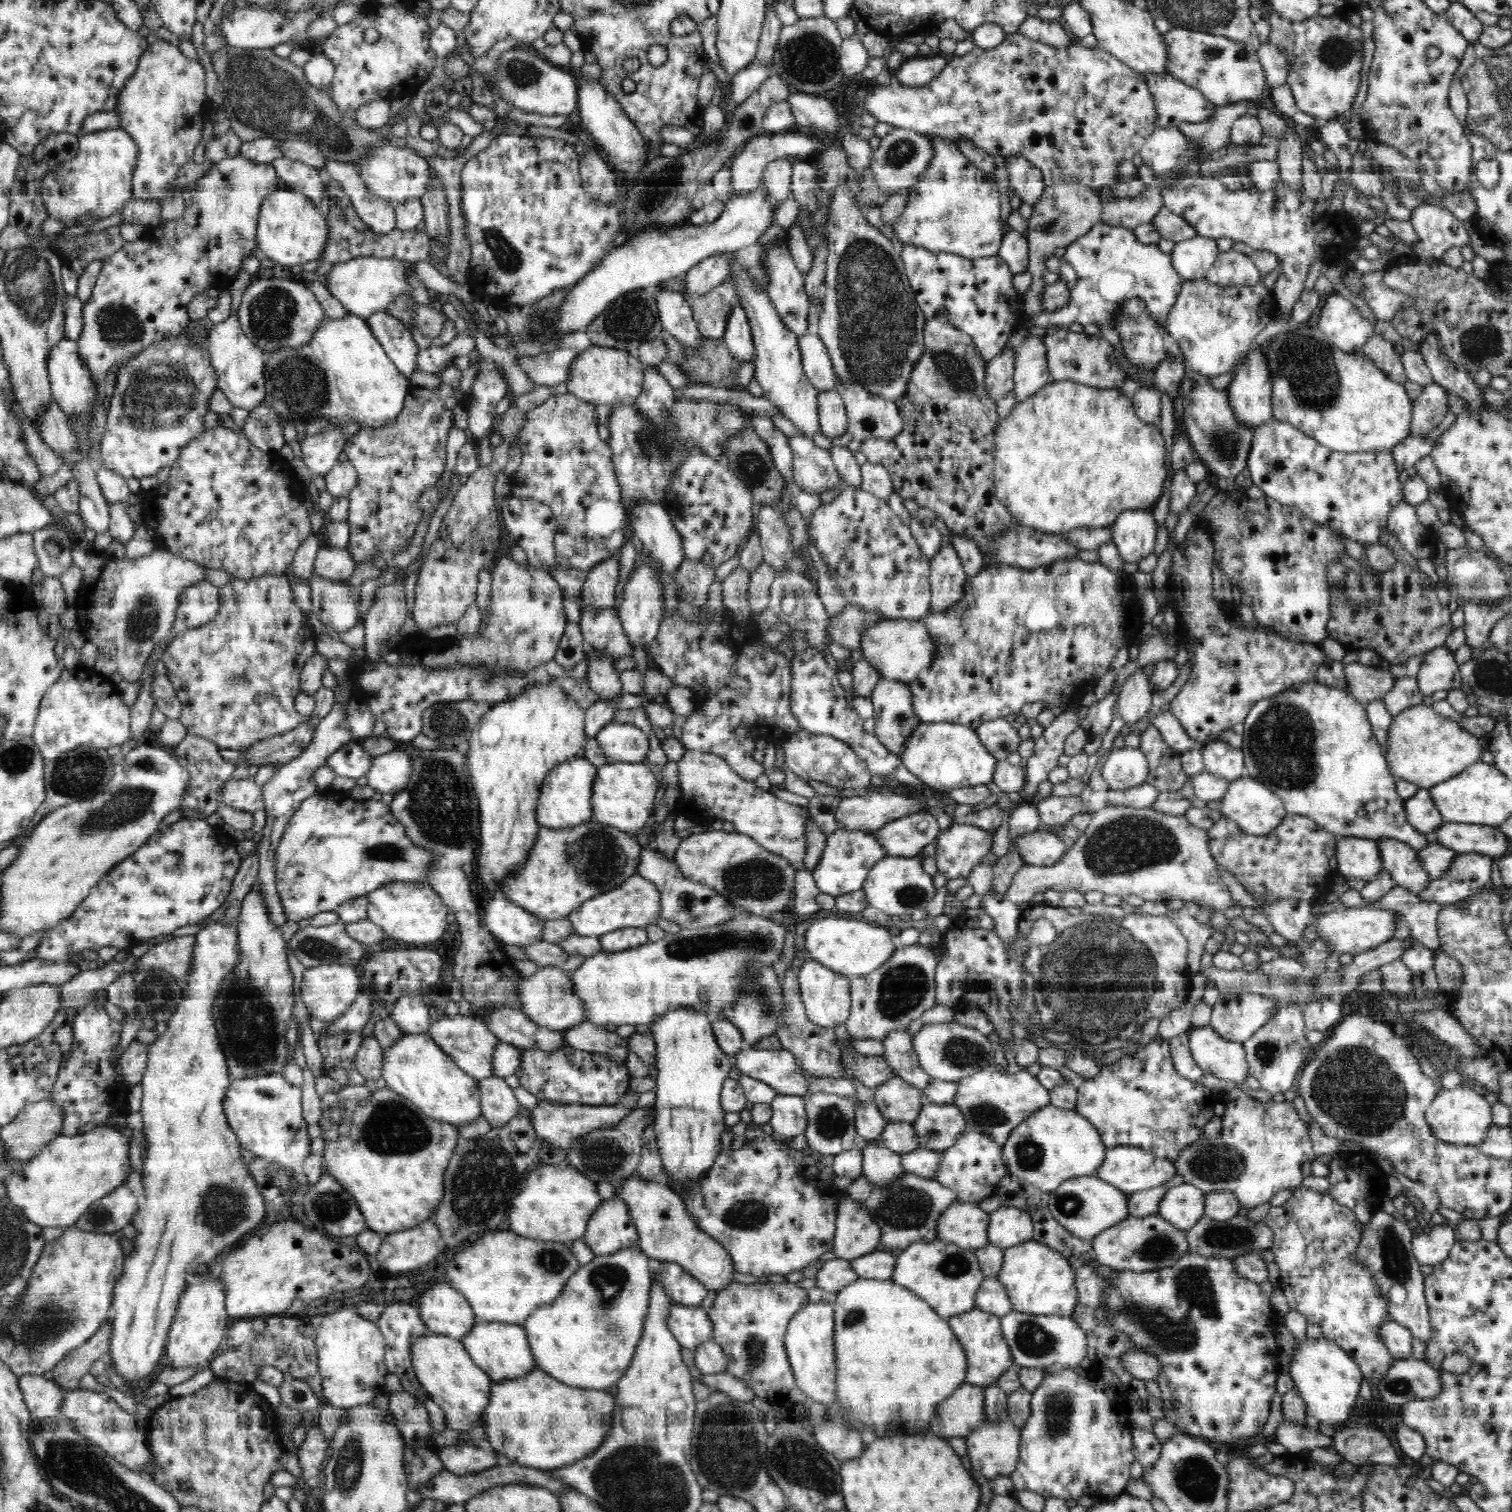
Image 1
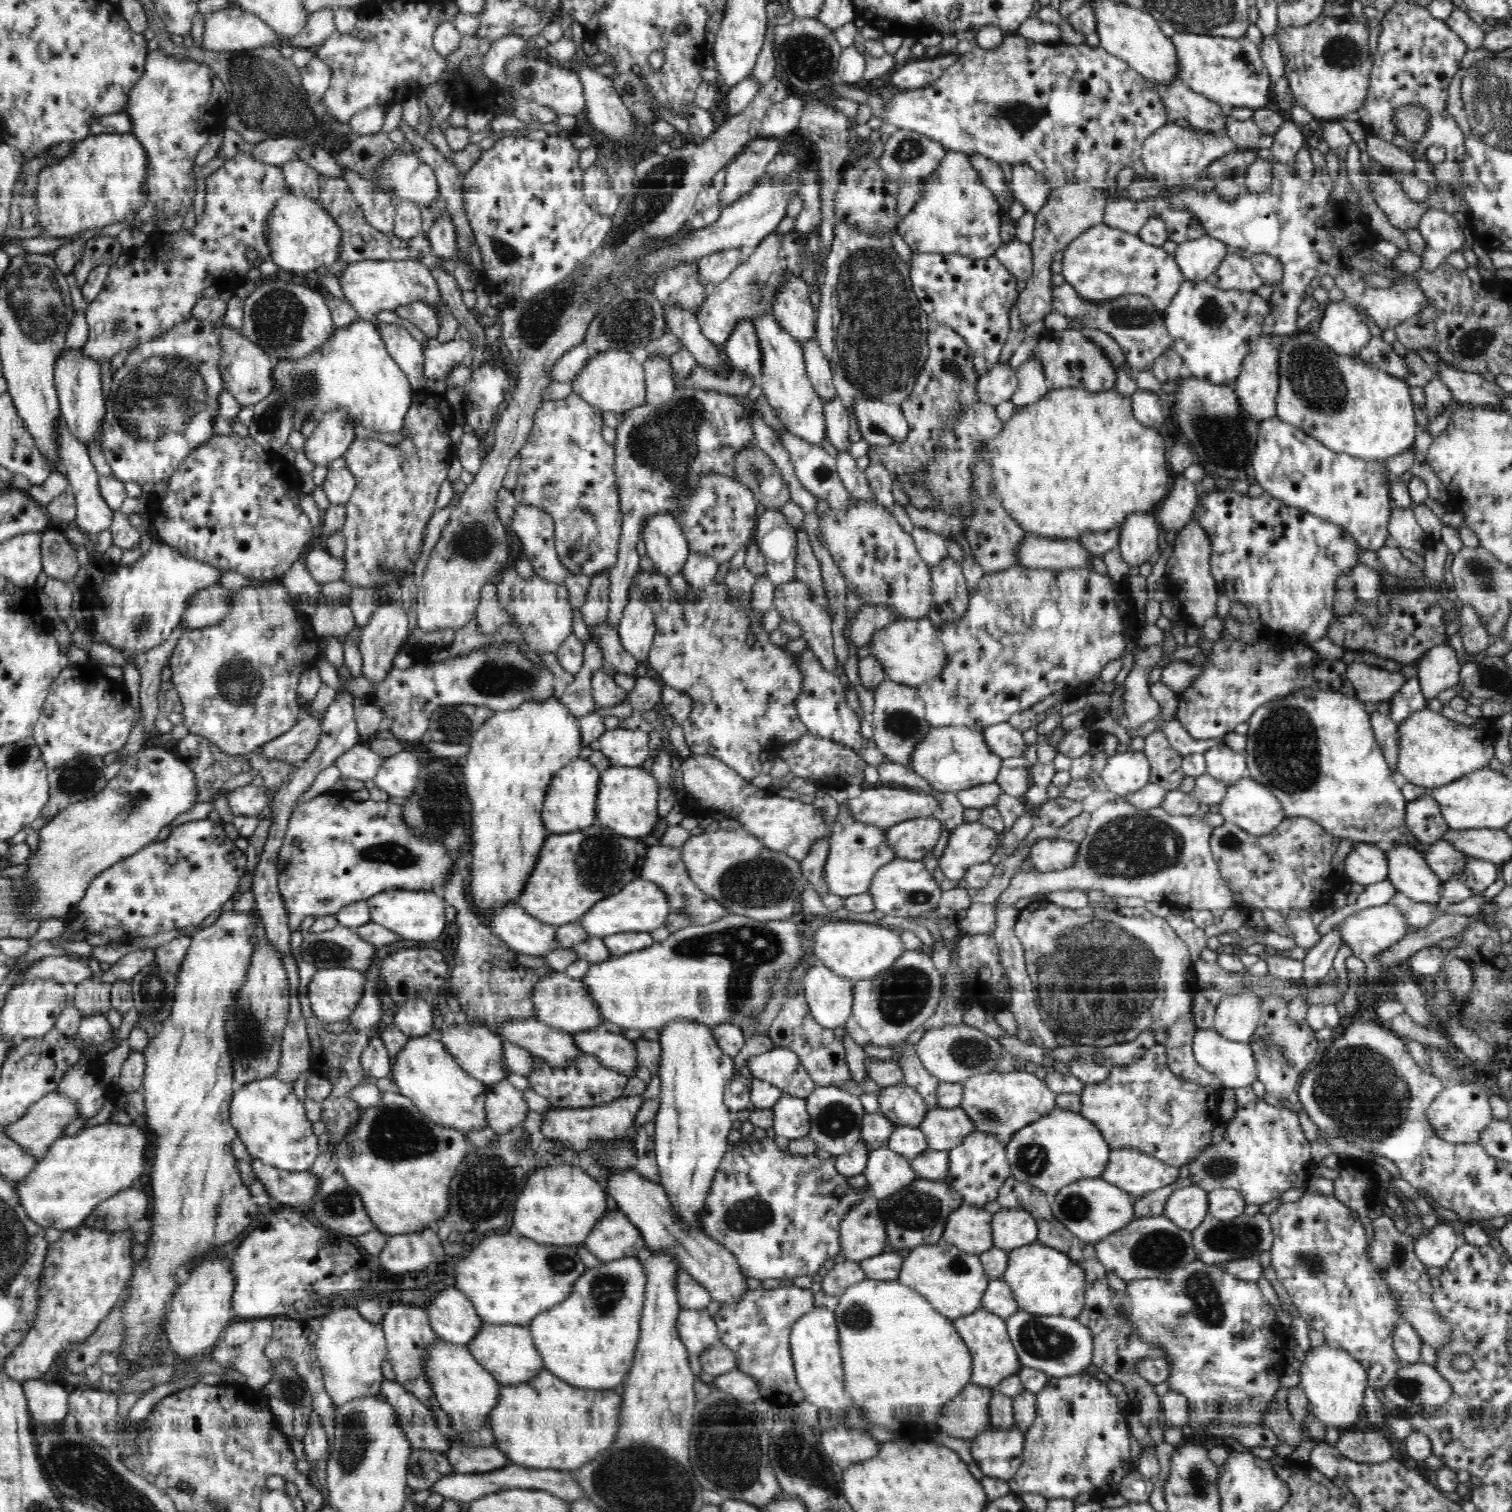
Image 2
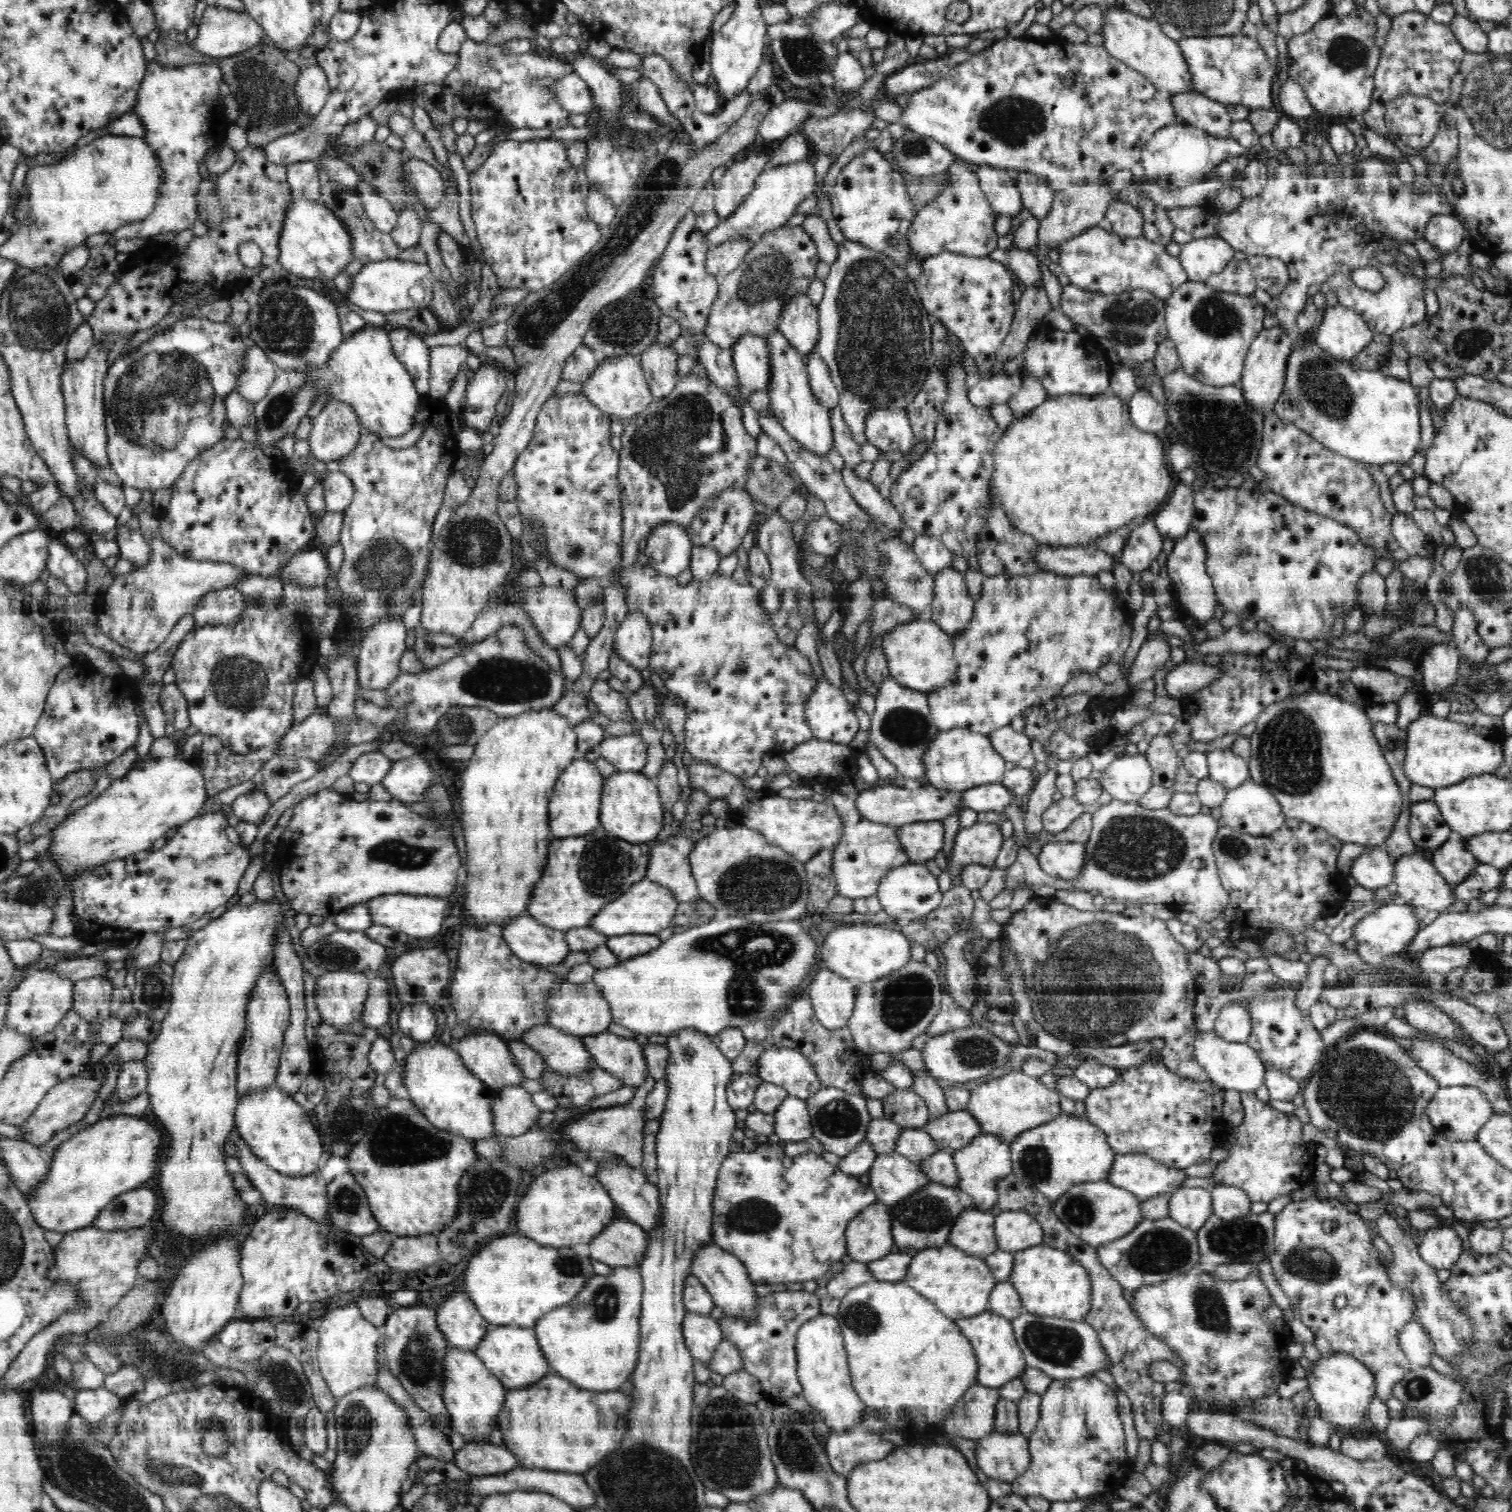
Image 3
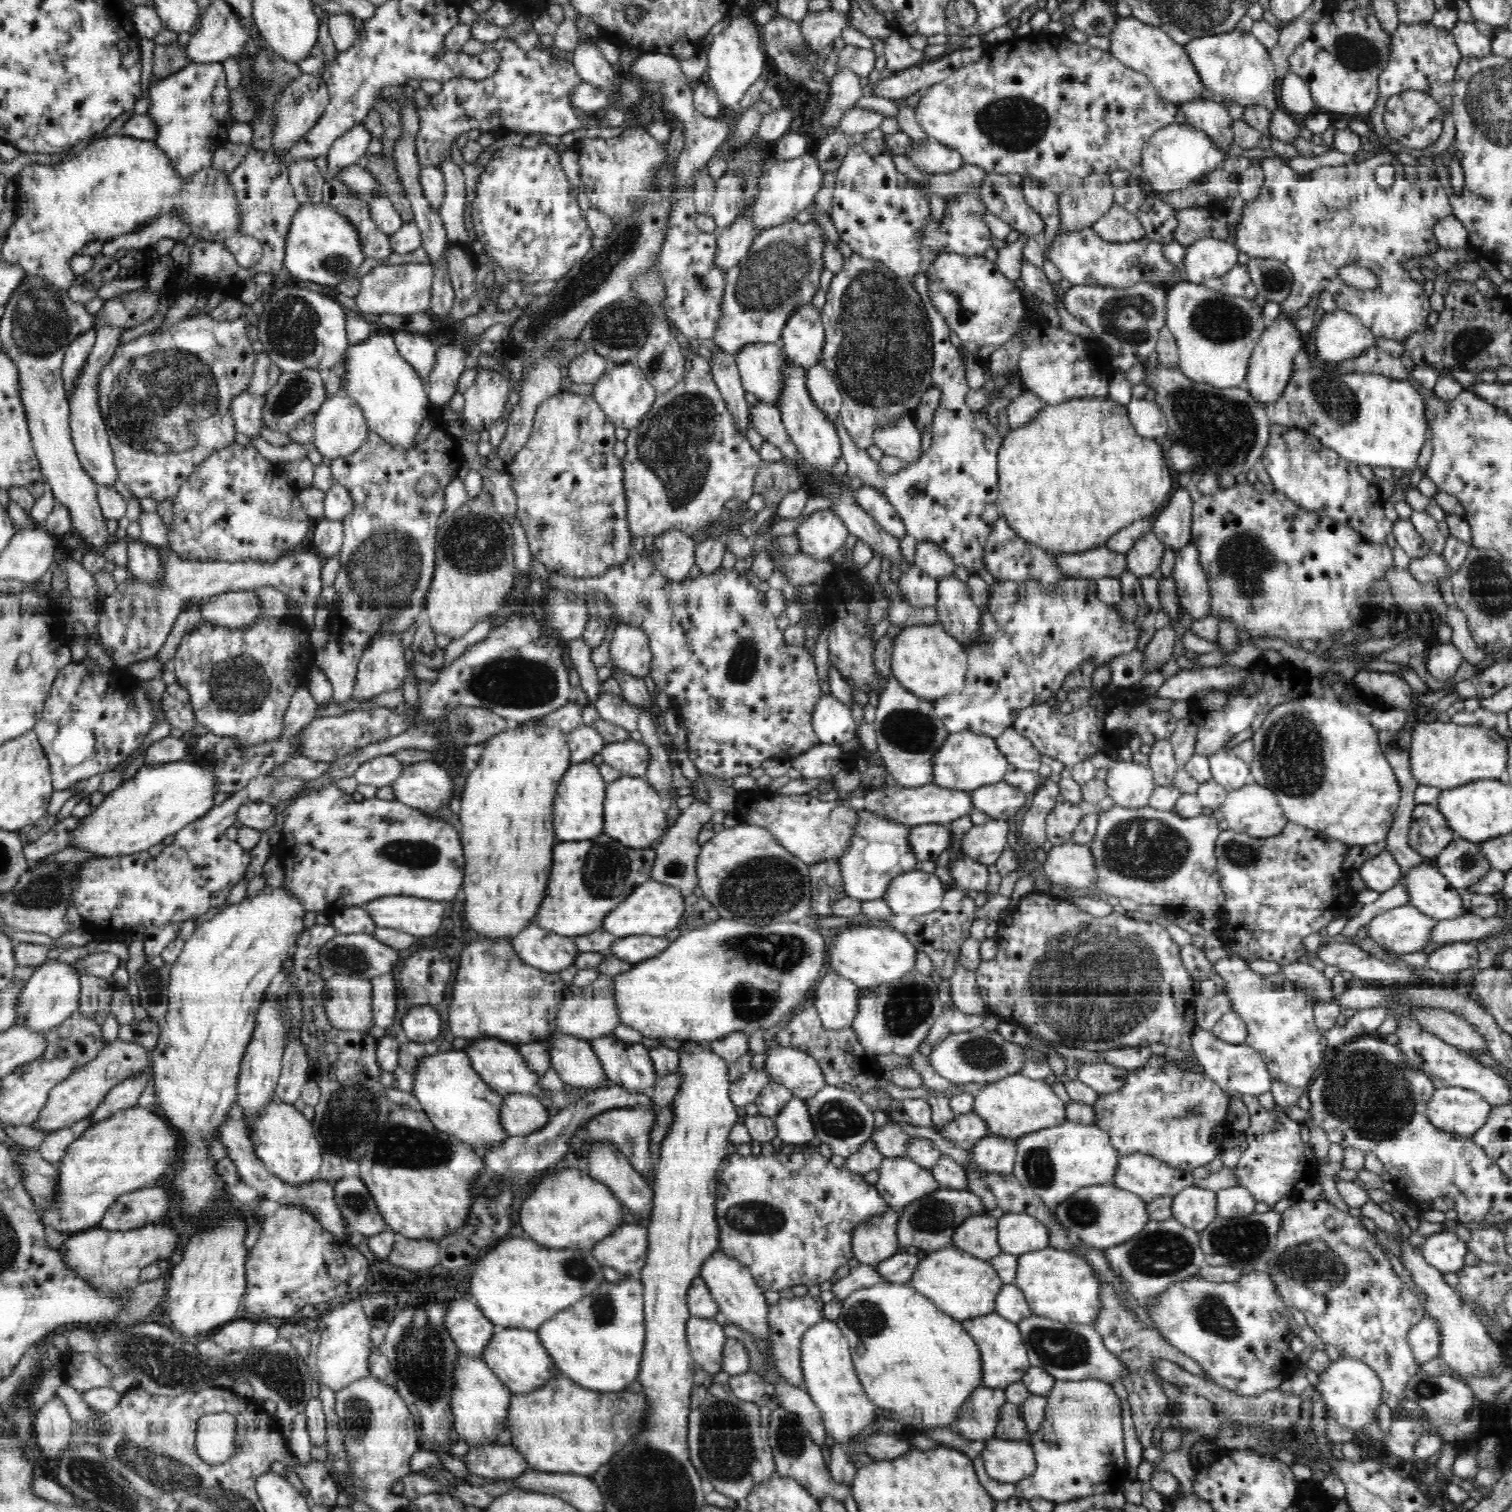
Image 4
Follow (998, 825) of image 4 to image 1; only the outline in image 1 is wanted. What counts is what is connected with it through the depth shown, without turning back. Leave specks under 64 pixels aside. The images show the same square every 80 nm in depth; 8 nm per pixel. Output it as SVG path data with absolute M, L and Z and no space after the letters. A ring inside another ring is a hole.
M952 822L935 840L937 872L947 880L967 878L972 869L992 848L988 830L970 824Z

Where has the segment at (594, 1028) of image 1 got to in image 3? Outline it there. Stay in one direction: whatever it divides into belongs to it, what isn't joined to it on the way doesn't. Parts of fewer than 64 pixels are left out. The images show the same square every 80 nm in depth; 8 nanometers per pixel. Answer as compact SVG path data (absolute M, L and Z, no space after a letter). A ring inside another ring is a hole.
M608 1030L581 1039L595 1063L620 1079L622 1086L638 1088L647 1079L649 1072L643 1048L635 1040L612 1034Z

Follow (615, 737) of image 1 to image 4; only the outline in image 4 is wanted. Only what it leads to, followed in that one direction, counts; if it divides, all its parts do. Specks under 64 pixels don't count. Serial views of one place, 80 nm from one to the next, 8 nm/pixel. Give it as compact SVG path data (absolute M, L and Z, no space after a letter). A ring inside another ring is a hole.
M630 738L622 742L606 742L598 756L602 758L600 762L616 768L624 777L643 778L649 762L647 746Z

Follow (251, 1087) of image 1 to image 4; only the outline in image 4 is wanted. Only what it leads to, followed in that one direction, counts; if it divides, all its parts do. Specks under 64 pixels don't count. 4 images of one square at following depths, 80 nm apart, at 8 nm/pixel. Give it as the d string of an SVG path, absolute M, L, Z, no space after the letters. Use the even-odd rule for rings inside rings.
M274 1096L255 1117L248 1115L244 1111L243 1118L244 1123L246 1123L246 1129L248 1129L250 1141L253 1144L254 1153L259 1160L262 1160L265 1168L272 1175L291 1186L302 1186L302 1184L308 1184L310 1180L317 1178L323 1164L320 1143L315 1138L311 1122L306 1120L304 1115L293 1104L284 1103L278 1097Z

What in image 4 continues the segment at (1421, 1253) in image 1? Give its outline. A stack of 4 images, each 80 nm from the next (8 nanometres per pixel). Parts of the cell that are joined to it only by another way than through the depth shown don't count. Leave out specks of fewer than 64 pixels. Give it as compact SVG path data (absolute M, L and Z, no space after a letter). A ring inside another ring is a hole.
M1442 1230L1430 1234L1425 1237L1425 1242L1420 1247L1425 1262L1428 1262L1428 1264L1440 1270L1443 1274L1456 1273L1460 1271L1460 1268L1464 1268L1465 1266L1465 1256L1468 1250L1467 1242L1460 1240L1454 1230Z

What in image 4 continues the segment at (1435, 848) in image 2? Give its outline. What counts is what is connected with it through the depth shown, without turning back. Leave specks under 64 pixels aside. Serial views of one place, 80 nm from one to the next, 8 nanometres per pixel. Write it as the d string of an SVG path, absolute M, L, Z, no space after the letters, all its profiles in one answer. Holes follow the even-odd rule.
M1456 837L1432 862L1455 889L1471 887L1491 868L1479 843L1462 837Z

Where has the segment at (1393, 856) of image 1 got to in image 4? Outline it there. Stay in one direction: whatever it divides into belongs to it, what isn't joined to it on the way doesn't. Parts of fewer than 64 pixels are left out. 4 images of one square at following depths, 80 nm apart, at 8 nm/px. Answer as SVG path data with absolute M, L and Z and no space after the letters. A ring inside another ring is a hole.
M1432 861L1412 867L1403 883L1409 903L1435 920L1454 920L1468 912L1462 909L1462 896Z

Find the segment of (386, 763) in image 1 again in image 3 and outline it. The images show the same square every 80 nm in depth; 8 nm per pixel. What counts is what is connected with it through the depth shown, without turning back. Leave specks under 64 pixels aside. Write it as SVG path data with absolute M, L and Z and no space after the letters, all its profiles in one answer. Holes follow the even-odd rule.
M420 755L395 760L384 776L382 785L393 799L406 802L423 802L426 790L436 785L436 772Z

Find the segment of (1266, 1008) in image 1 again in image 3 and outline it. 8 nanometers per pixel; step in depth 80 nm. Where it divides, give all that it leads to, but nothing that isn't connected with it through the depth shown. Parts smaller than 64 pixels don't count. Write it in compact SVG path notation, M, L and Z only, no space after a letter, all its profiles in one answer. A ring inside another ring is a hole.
M1244 1001L1230 1002L1220 1009L1215 1020L1215 1033L1227 1041L1246 1043L1252 1032L1250 1011Z

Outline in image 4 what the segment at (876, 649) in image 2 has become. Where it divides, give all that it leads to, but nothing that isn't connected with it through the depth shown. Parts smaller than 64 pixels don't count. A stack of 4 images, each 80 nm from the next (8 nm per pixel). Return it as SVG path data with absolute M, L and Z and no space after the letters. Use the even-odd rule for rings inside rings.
M940 623L909 626L894 631L893 638L891 670L904 688L932 704L954 692L962 692L968 676L968 653Z

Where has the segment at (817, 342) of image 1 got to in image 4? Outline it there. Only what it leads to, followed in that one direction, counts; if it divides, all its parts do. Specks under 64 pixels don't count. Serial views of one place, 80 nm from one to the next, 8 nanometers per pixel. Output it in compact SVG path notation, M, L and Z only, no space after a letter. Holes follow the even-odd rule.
M822 361L817 362L807 372L806 388L810 399L816 407L826 413L830 423L840 423L839 412L843 405L839 386L833 374L824 366Z

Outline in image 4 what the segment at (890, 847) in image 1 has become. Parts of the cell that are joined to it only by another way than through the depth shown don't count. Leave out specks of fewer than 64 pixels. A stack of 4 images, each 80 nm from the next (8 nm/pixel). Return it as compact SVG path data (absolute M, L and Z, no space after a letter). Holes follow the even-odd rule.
M921 824L911 828L908 842L919 863L935 861L949 846L951 835L948 824Z

